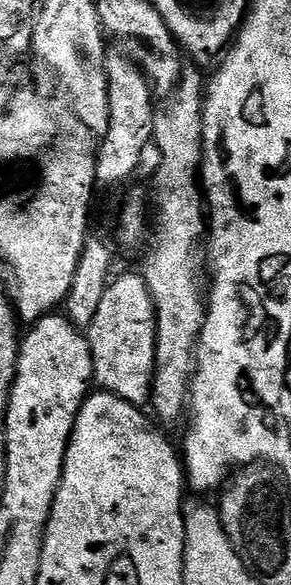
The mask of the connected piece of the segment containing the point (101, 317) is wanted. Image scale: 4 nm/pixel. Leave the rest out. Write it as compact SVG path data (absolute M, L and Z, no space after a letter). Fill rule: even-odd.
M141 273L118 276L119 274L108 284L106 293L102 294L101 304L86 330L91 352L92 378L97 389L114 393L116 397L142 408L151 401L153 372L156 369L156 304Z

